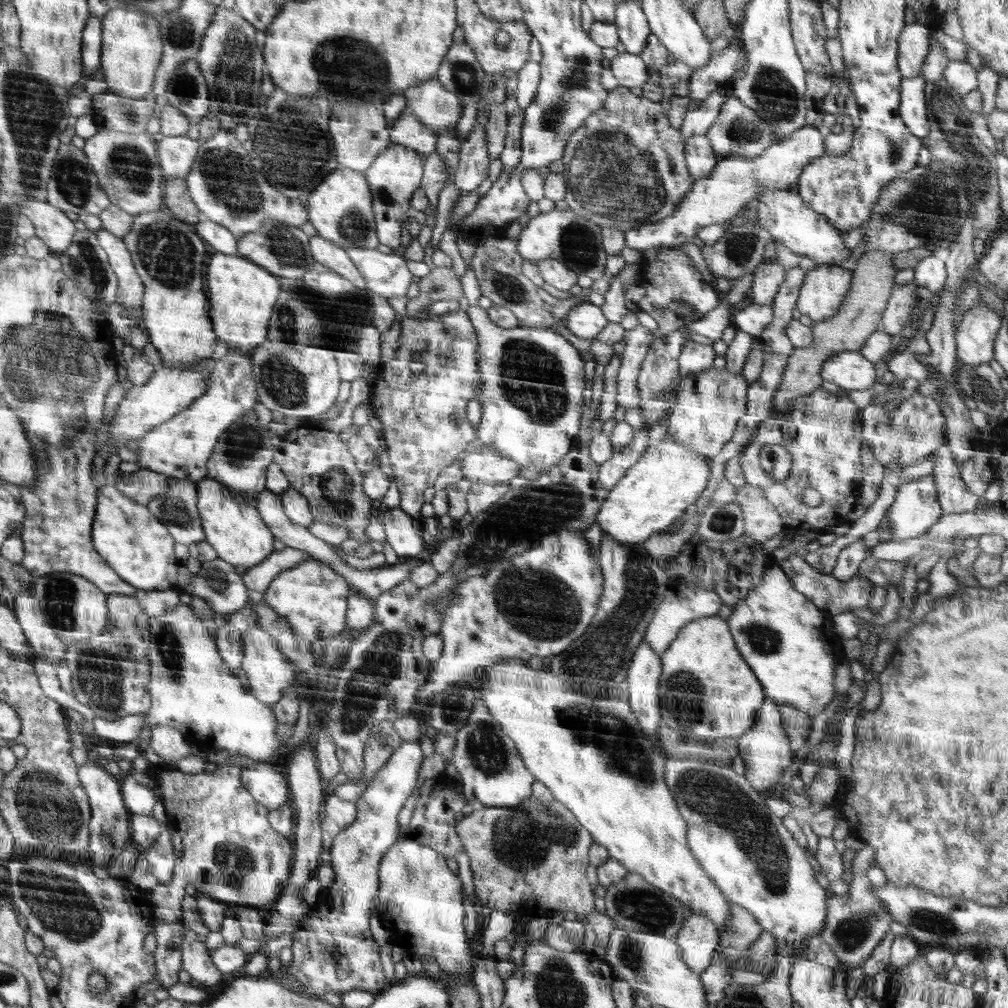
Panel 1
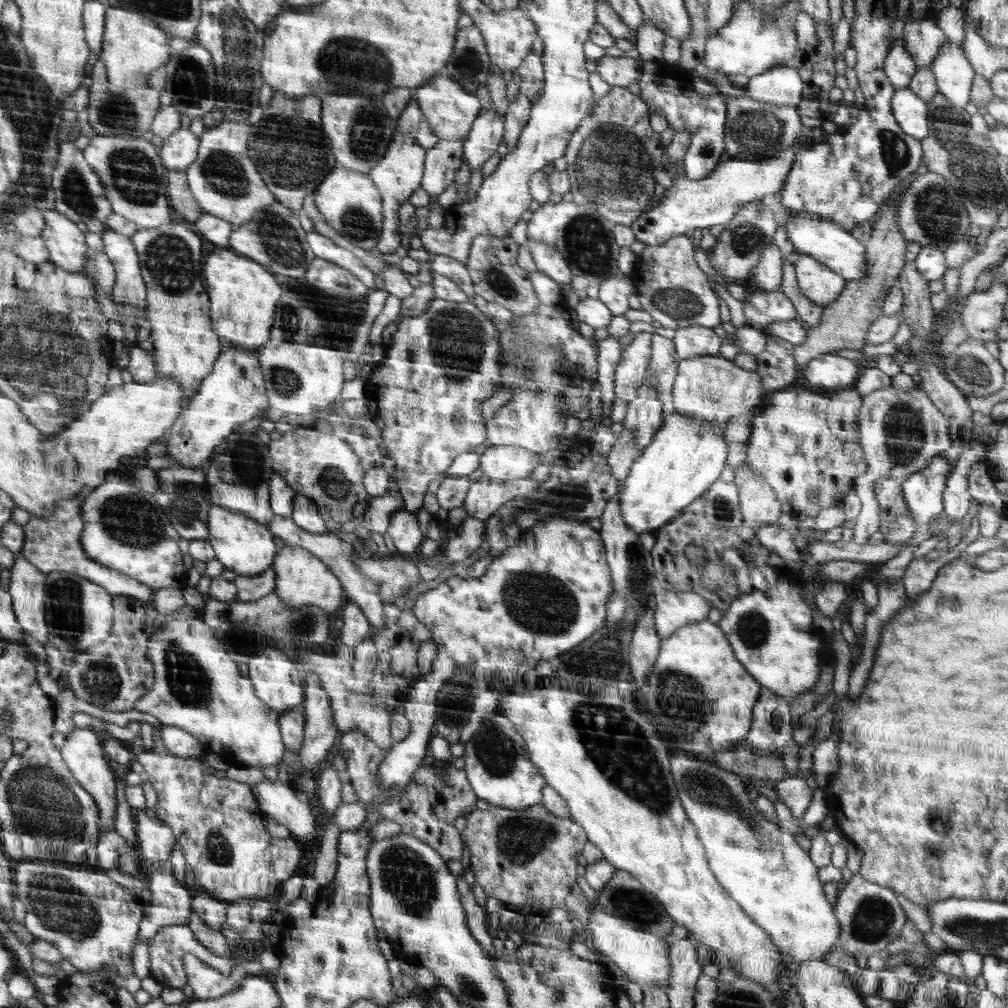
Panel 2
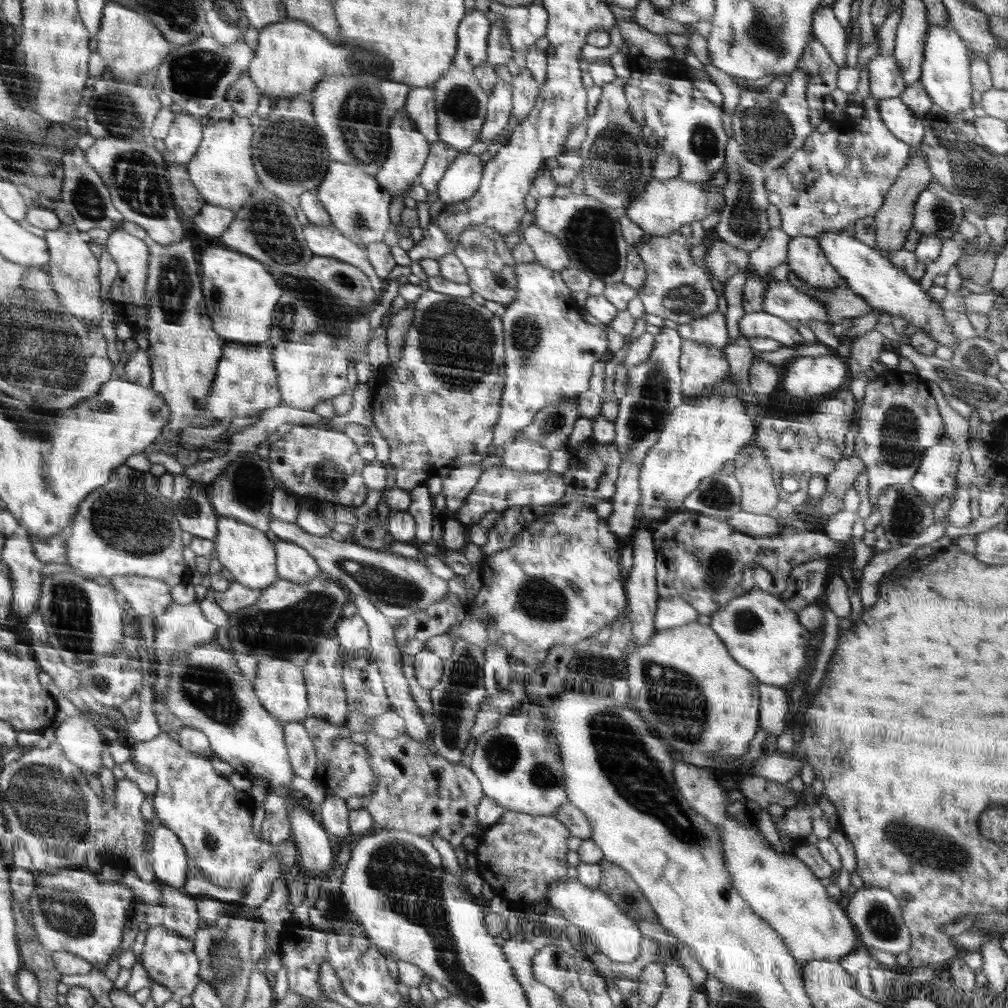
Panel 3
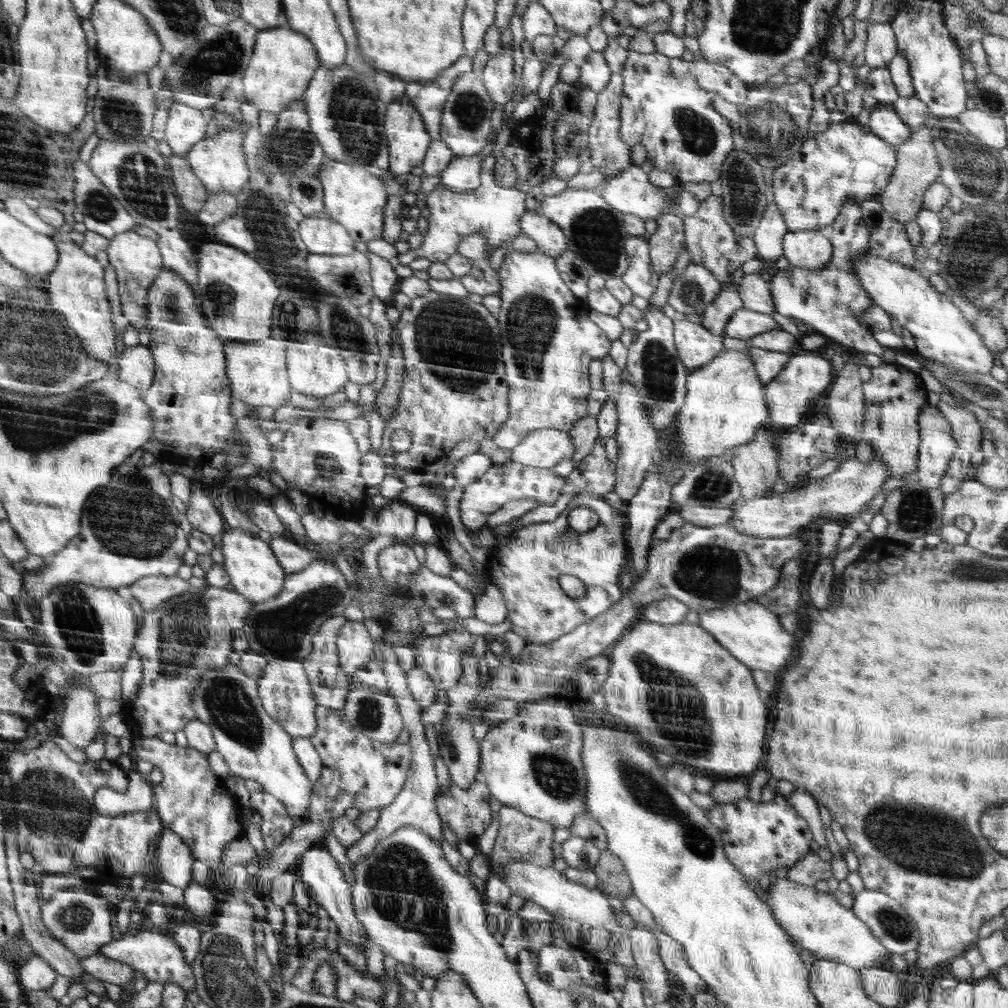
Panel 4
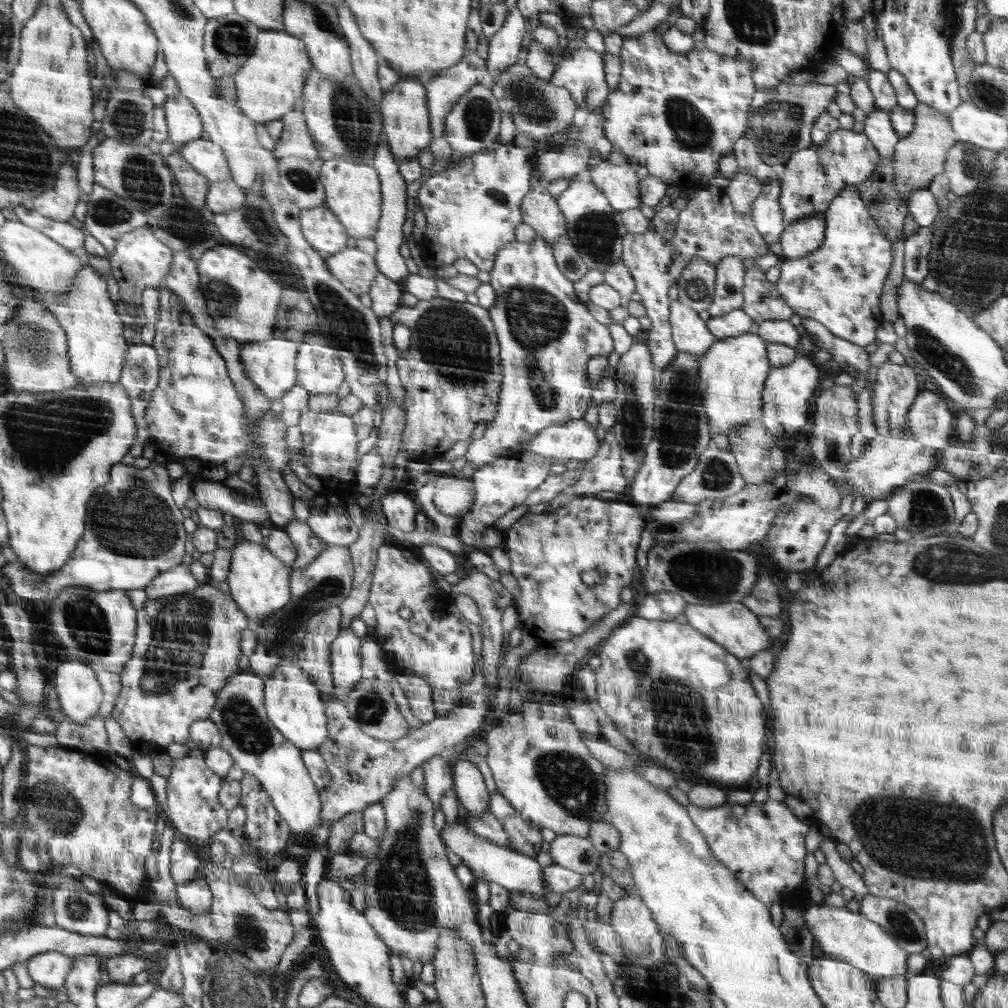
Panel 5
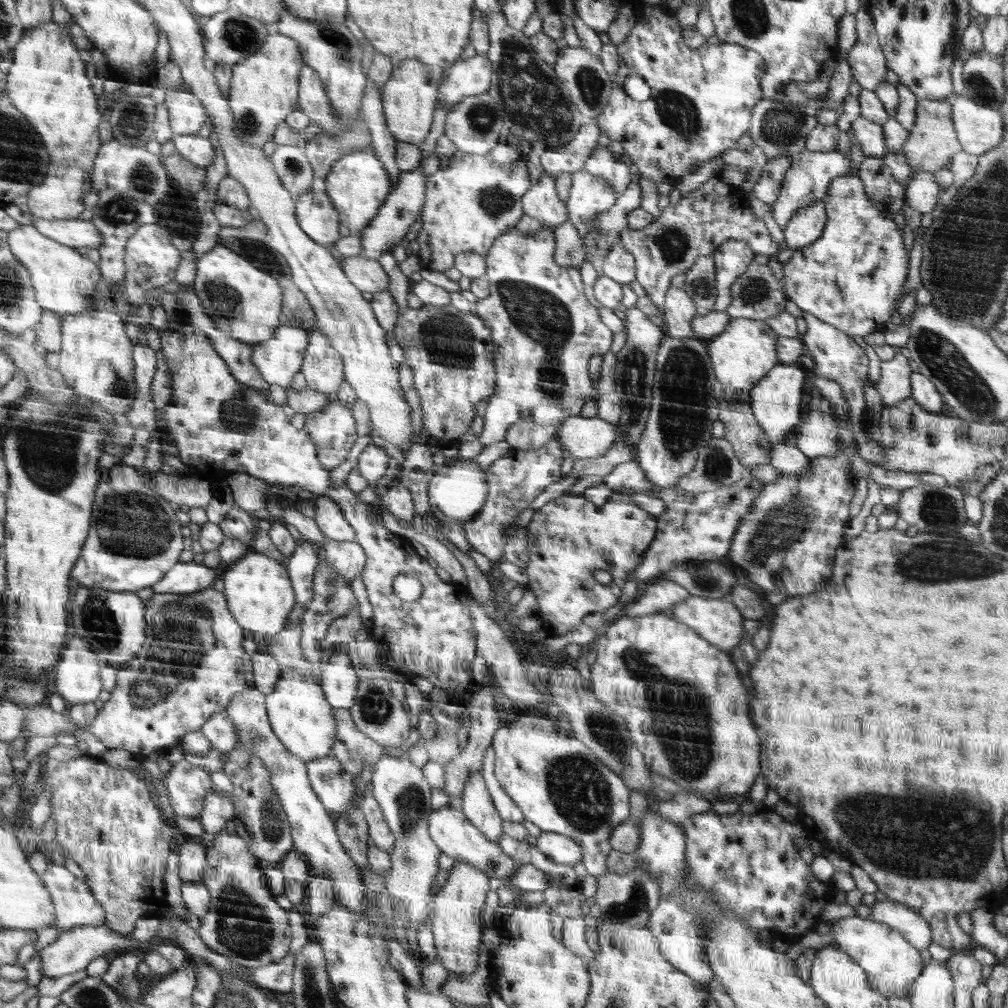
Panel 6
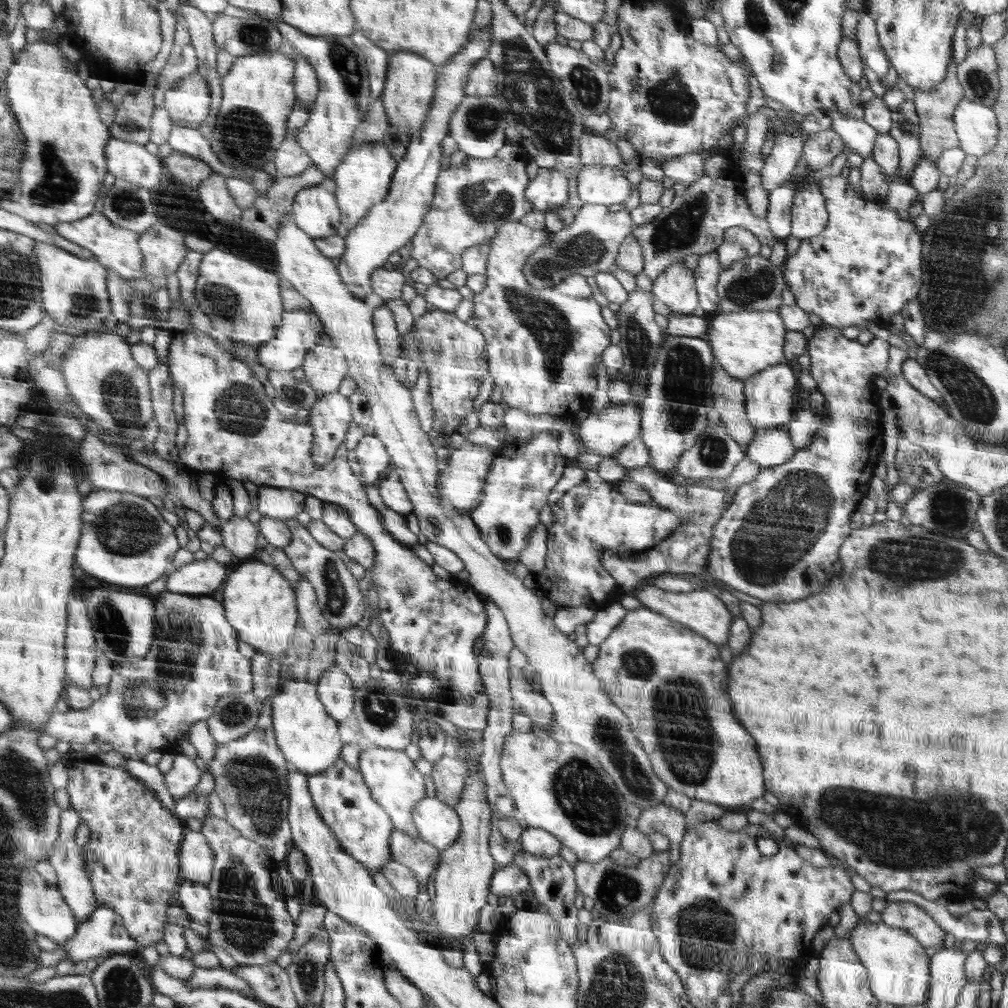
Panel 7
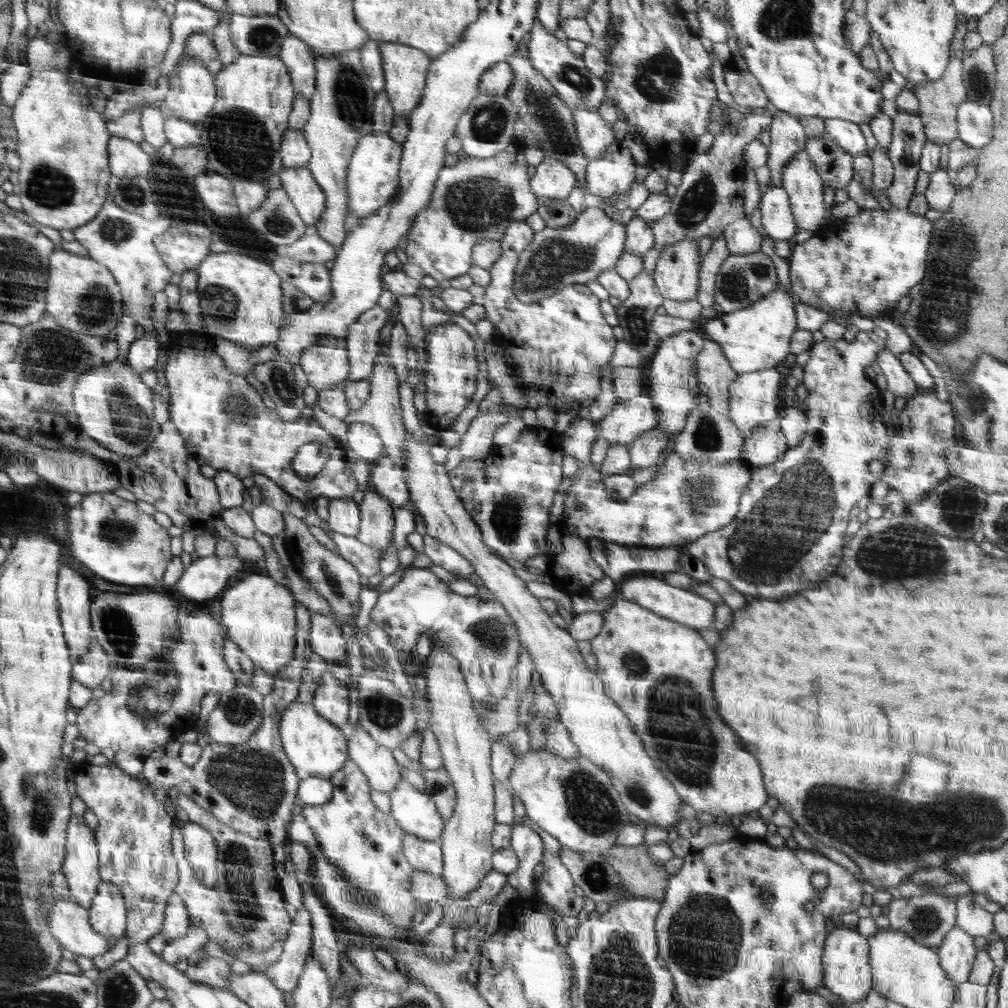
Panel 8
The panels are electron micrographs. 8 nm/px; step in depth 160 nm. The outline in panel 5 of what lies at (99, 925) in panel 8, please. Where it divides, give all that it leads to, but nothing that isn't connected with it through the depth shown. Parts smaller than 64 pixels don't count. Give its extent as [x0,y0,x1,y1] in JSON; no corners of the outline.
[25,951,73,990]

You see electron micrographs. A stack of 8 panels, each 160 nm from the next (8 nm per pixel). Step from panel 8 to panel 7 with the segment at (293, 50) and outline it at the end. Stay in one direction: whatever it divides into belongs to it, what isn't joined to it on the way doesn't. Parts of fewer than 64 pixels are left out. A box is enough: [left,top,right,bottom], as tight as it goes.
[293,55,320,109]

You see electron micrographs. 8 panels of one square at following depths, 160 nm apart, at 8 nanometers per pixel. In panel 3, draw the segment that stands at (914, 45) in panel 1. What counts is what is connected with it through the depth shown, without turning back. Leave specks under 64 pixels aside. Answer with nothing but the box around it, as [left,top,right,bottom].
[867,54,907,99]

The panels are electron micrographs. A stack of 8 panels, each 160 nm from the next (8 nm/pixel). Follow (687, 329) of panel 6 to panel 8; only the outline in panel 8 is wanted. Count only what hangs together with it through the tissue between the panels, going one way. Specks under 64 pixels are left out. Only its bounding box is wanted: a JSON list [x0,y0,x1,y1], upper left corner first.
[651,241,702,301]

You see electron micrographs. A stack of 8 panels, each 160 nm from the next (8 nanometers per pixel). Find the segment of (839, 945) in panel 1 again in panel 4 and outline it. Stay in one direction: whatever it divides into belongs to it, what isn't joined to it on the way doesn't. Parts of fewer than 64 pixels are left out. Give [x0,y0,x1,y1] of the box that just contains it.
[851,889,920,954]

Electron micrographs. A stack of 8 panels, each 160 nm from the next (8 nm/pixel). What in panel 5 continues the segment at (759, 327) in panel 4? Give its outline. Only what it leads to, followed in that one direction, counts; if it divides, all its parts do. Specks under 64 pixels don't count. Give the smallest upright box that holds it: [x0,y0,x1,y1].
[705,308,757,339]

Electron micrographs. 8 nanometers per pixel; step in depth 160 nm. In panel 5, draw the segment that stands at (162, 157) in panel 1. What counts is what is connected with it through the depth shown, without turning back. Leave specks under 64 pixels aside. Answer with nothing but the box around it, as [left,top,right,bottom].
[163,93,202,150]

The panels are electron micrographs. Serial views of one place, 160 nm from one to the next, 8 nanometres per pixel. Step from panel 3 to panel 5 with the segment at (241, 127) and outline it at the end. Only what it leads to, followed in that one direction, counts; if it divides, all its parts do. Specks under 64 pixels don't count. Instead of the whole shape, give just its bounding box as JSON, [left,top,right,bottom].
[177,139,232,183]

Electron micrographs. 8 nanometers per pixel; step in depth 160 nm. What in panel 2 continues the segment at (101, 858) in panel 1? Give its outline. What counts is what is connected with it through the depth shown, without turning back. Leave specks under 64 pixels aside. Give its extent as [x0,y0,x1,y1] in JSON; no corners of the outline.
[61,727,116,830]

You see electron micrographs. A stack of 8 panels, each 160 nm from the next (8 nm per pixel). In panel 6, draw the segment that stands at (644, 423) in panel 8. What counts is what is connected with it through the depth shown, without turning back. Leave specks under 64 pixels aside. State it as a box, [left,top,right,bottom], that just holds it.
[556,415,621,459]

